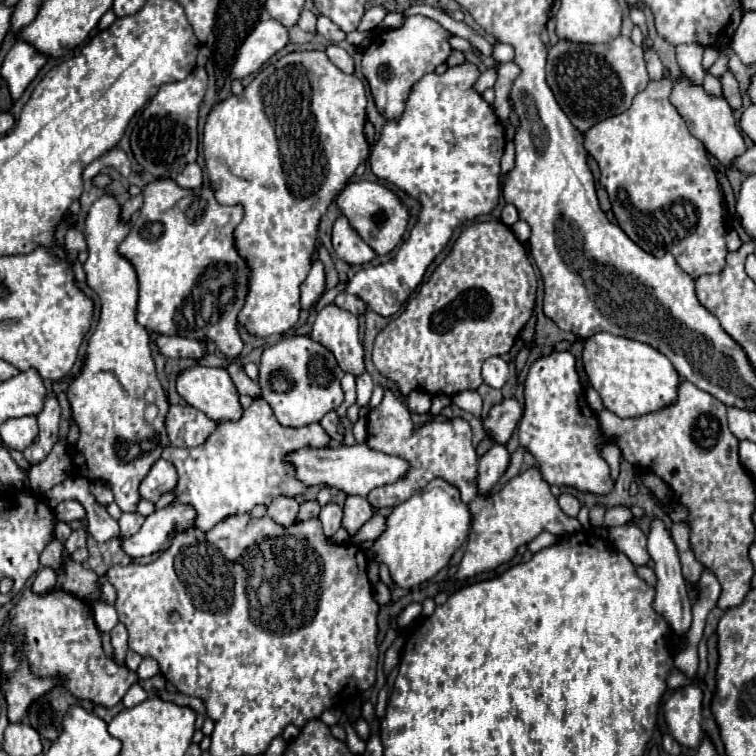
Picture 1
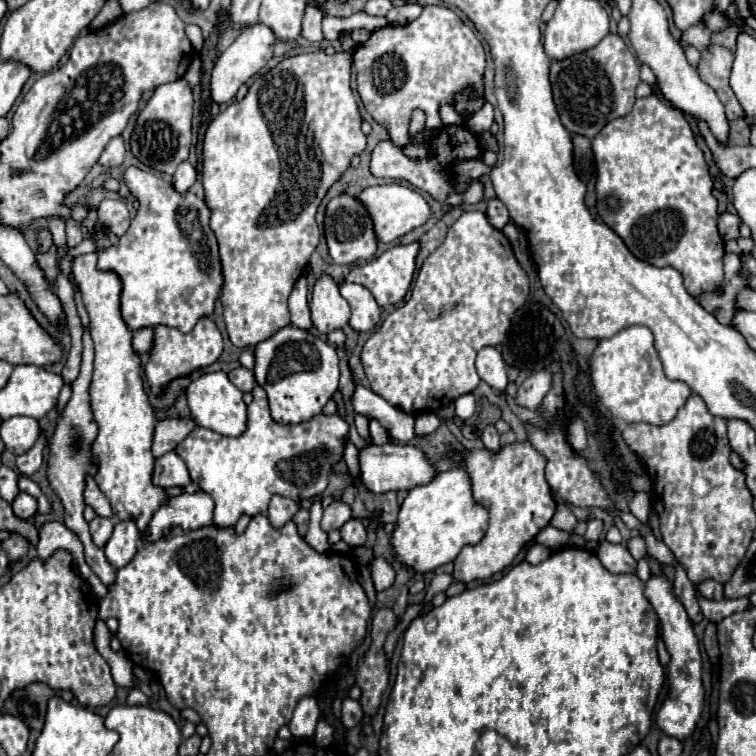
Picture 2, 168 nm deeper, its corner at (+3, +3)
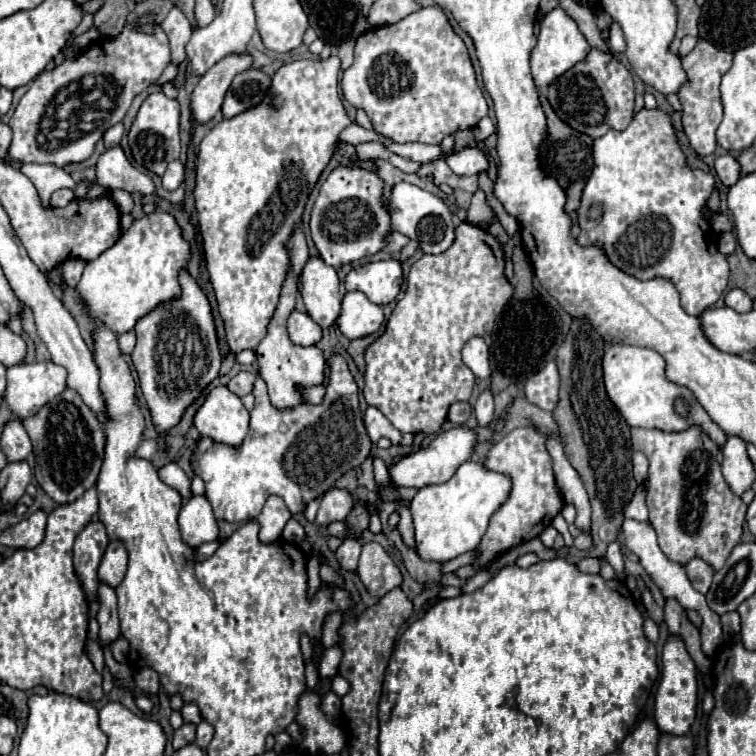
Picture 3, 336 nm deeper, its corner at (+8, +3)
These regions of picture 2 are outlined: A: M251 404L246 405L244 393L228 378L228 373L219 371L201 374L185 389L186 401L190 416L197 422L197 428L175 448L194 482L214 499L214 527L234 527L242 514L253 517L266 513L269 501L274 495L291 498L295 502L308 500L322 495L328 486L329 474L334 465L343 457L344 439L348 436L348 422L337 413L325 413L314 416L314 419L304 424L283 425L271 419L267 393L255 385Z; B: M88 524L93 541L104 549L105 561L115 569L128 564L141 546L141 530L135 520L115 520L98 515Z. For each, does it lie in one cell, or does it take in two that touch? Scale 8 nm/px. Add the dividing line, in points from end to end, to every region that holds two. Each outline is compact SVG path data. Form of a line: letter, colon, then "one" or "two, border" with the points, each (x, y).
A: two, border (247, 405), (245, 427), (236, 436), (224, 435), (207, 427), (198, 426)
B: two, border (116, 520), (112, 533), (104, 544), (104, 548)

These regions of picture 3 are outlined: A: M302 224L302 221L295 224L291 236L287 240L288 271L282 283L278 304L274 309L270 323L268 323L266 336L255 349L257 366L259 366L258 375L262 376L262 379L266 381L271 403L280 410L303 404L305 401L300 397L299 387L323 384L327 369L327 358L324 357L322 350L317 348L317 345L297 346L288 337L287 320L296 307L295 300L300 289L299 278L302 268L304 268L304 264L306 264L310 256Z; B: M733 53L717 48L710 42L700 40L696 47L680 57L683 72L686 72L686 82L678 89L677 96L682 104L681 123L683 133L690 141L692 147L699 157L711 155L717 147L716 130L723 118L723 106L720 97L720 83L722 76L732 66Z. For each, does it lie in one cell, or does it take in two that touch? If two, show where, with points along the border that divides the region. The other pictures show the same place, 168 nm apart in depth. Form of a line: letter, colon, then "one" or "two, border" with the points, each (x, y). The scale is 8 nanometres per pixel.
A: one
B: one

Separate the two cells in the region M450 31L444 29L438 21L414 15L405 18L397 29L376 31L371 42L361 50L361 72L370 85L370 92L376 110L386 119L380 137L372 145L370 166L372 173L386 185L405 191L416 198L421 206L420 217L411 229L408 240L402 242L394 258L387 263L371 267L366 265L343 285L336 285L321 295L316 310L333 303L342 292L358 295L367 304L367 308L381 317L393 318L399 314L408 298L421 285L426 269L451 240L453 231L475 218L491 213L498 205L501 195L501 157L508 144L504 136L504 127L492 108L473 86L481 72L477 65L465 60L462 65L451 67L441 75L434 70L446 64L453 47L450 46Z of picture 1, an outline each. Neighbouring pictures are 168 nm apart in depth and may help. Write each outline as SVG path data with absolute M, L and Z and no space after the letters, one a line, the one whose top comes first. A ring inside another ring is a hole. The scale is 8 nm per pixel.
M414 15L405 18L397 29L376 31L371 42L361 50L361 72L370 85L370 92L376 110L382 114L386 122L402 118L406 102L414 88L424 75L434 72L436 67L446 64L453 47L450 46L450 31L444 29L438 21Z
M465 60L462 65L451 67L441 75L428 73L414 84L402 118L388 121L380 132L380 137L372 145L370 166L372 173L386 185L405 191L416 198L421 206L420 217L411 229L408 240L402 242L394 258L387 263L371 267L366 265L343 285L336 285L321 295L316 310L333 303L342 292L358 295L367 304L367 308L381 317L393 318L399 314L408 298L421 285L426 269L451 240L453 231L475 218L491 213L498 205L501 195L501 157L508 144L504 136L504 127L492 108L473 86L481 72L477 65Z

